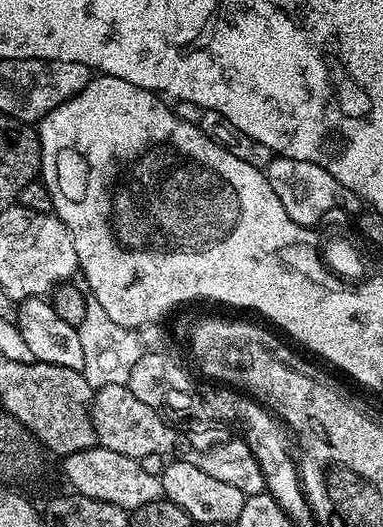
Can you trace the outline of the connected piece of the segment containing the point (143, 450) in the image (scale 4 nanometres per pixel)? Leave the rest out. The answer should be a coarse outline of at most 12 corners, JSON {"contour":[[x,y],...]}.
{"contour":[[124,384],[96,389],[100,447],[138,460],[174,451],[177,434]]}

